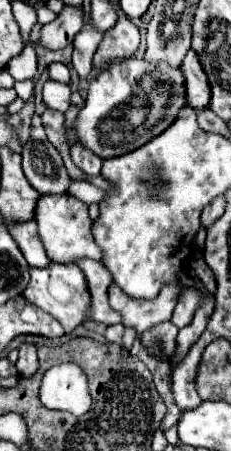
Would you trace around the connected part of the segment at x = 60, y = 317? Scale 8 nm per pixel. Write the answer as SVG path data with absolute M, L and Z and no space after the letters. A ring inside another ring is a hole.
M50 262L50 266L46 270L40 268L32 268L30 270L30 284L24 290L24 298L38 306L40 310L48 312L52 318L56 318L62 328L66 330L66 334L72 334L74 328L78 328L80 324L84 324L88 320L88 310L90 310L90 292L86 286L86 276L82 274L82 270L76 264L56 264Z

